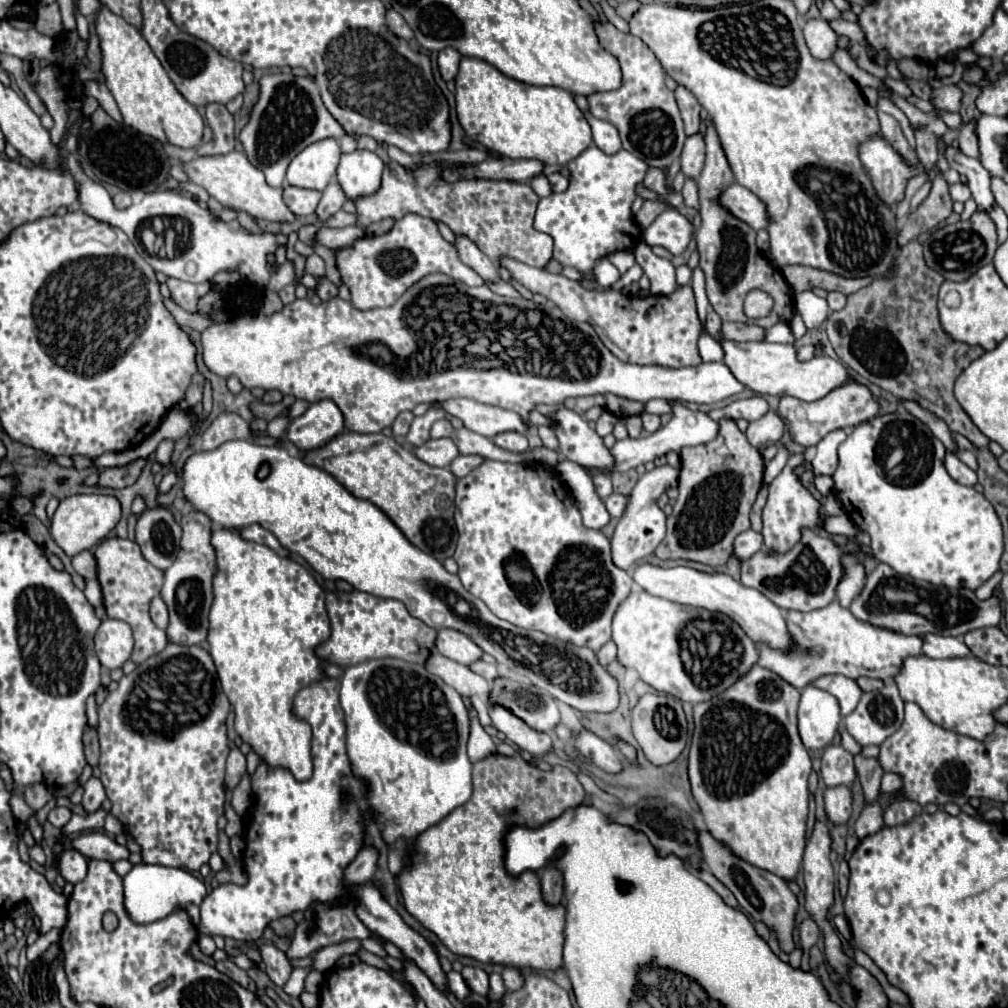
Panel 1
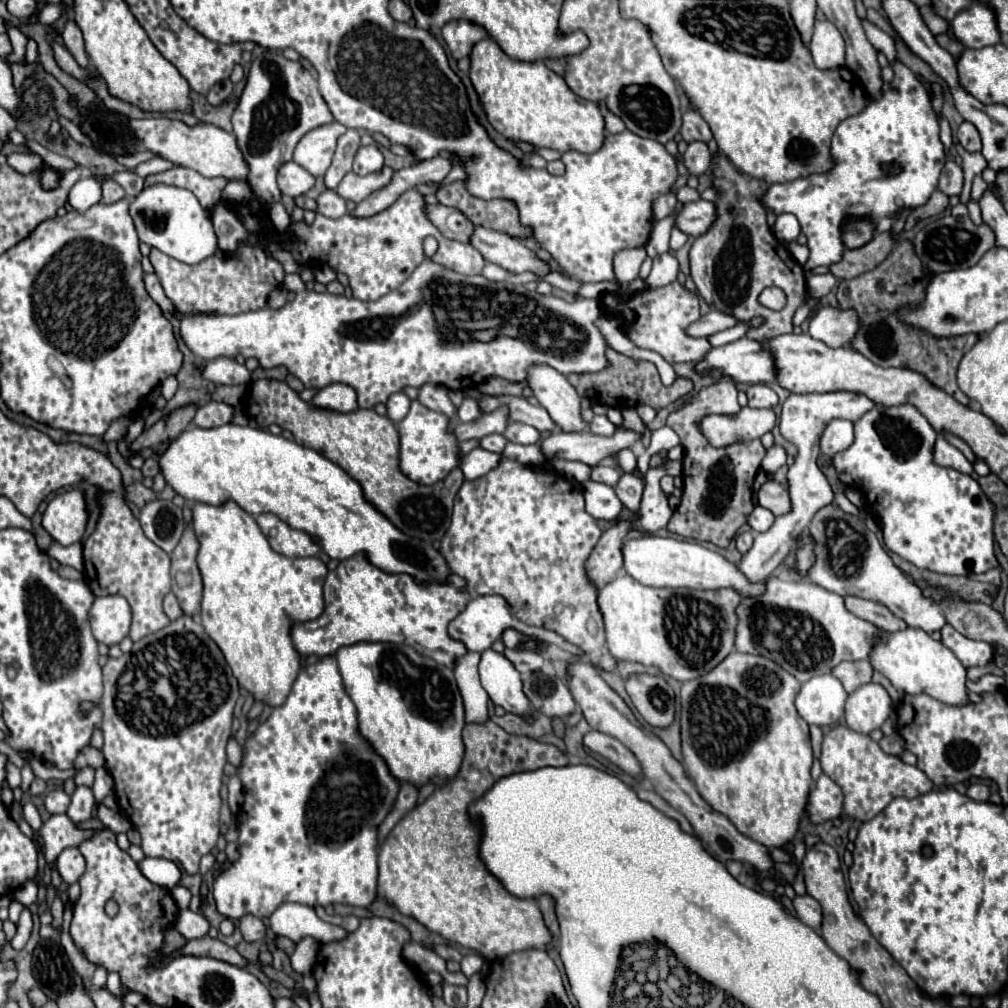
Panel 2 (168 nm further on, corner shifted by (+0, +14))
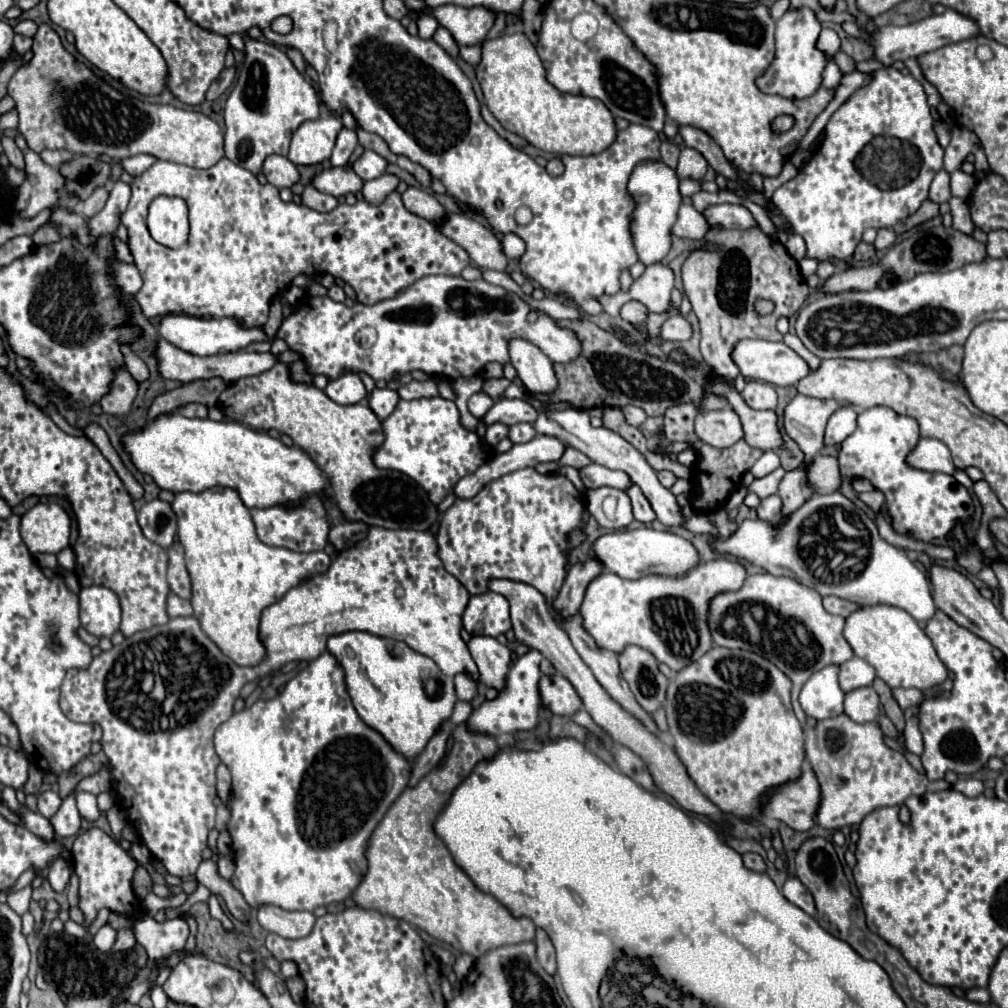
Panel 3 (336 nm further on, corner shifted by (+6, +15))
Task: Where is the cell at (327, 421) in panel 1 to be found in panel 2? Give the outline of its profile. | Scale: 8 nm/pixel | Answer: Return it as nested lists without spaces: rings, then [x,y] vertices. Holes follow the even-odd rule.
[[[332,383],[324,389],[320,389],[314,395],[312,405],[318,409],[330,409],[336,413],[350,413],[350,411],[358,409],[354,389],[344,385],[344,383]]]

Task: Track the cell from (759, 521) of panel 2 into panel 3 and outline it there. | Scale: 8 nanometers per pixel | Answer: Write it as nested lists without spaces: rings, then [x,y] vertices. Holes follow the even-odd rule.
[[[772,494],[768,498],[764,498],[758,506],[758,518],[760,520],[778,520],[780,518],[780,510],[782,510],[782,500],[778,494]]]

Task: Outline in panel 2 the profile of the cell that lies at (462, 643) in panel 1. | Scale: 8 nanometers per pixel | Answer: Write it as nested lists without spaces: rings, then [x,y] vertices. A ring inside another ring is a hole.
[[[498,595],[474,597],[474,599],[464,607],[464,611],[450,621],[450,625],[448,625],[448,635],[450,635],[454,641],[464,643],[464,647],[466,647],[468,651],[478,651],[478,653],[482,653],[482,651],[486,651],[496,639],[500,639],[500,635],[502,635],[502,631],[504,631],[506,627],[518,629],[518,631],[522,631],[522,633],[526,633],[526,635],[540,637],[540,639],[544,639],[546,643],[558,645],[560,649],[564,649],[564,651],[568,651],[568,653],[574,653],[574,655],[578,655],[578,657],[584,657],[584,653],[582,653],[578,647],[574,647],[572,643],[564,641],[558,633],[548,631],[548,629],[542,629],[542,627],[530,627],[530,625],[524,625],[524,623],[520,623],[518,619],[514,619],[512,613],[510,613],[510,609],[508,609],[508,605],[506,605],[506,601],[504,601],[504,597],[498,597]]]

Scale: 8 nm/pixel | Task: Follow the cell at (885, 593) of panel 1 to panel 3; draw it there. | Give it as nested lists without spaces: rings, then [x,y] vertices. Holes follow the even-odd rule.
[[[824,596],[824,598],[822,598],[822,604],[824,604],[826,612],[836,614],[836,616],[844,616],[844,618],[848,616],[848,612],[854,612],[856,608],[860,608],[858,604],[848,602],[848,600],[840,600],[840,598],[836,598],[836,596]]]

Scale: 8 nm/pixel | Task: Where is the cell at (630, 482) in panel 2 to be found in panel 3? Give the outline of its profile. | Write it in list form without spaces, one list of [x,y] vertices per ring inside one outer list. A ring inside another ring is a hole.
[[[632,486],[632,488],[628,488],[626,492],[628,492],[630,500],[632,500],[634,518],[636,518],[636,520],[640,520],[640,522],[644,522],[644,524],[654,522],[654,520],[656,520],[656,514],[654,514],[654,510],[652,510],[650,502],[646,500],[646,496],[642,494],[642,490],[640,490],[638,486]]]

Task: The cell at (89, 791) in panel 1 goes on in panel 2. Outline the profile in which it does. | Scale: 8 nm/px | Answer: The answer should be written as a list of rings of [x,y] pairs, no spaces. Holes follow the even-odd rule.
[[[78,787],[72,795],[72,803],[66,811],[66,815],[74,821],[74,823],[80,823],[80,821],[86,821],[92,817],[92,809],[96,805],[96,799],[94,799],[94,793],[90,787]]]

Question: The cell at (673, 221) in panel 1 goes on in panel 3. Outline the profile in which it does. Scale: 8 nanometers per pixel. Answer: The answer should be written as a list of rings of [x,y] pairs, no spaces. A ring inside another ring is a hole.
[[[716,204],[708,206],[704,210],[704,216],[710,226],[722,224],[724,228],[738,228],[738,230],[748,230],[758,226],[752,212],[742,206],[742,204]]]

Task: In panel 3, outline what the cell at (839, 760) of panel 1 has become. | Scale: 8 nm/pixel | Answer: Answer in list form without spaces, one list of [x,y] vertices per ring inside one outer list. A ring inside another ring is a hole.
[[[846,714],[820,720],[806,732],[806,758],[820,782],[820,804],[816,810],[816,824],[838,830],[860,824],[864,816],[884,806],[898,806],[910,794],[922,796],[932,782],[914,770],[904,754],[886,746],[884,734],[876,722],[858,724]]]

